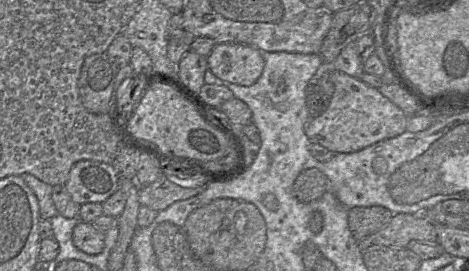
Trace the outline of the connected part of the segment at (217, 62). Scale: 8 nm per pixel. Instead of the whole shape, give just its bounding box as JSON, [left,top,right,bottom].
[207,43,265,87]

